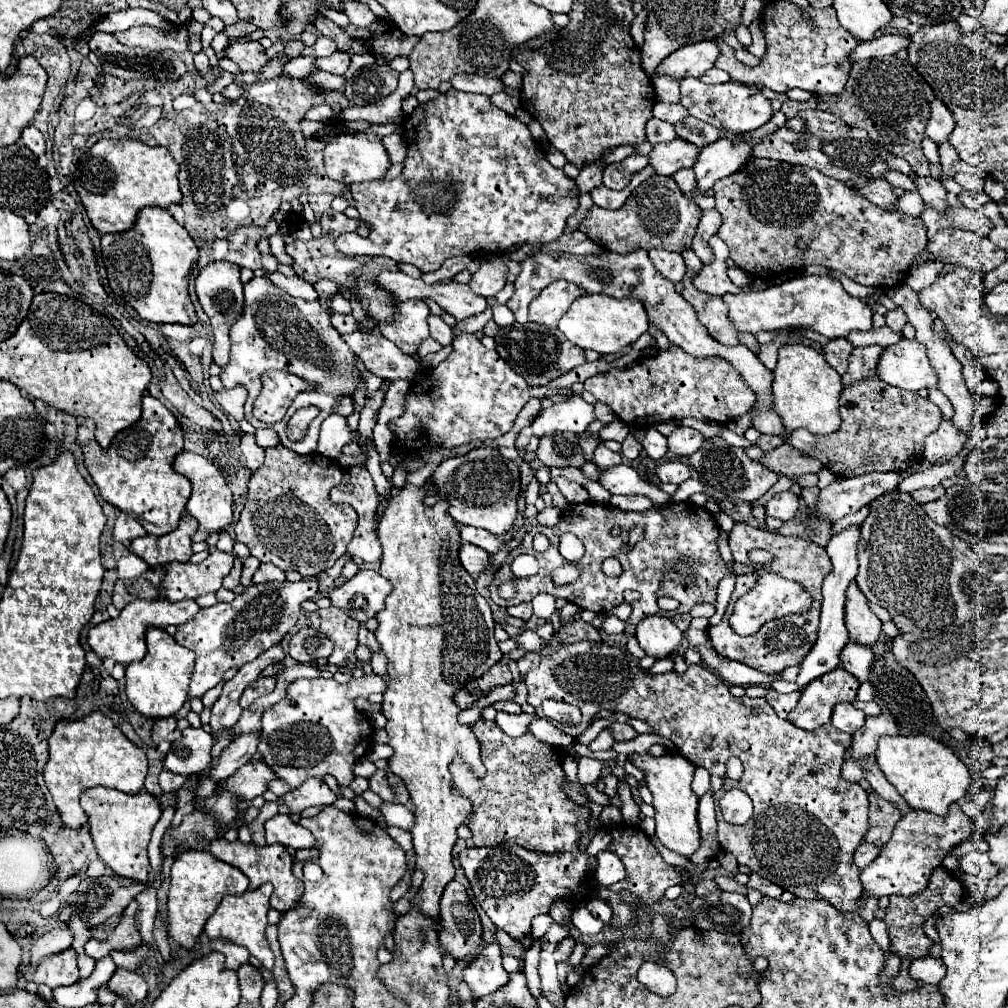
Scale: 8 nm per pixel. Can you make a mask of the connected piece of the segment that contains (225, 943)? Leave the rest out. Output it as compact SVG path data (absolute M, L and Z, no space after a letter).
M224 938L212 940L212 950L222 952L226 956L226 968L230 968L230 970L238 970L242 964L250 962L250 952L244 946L238 946Z

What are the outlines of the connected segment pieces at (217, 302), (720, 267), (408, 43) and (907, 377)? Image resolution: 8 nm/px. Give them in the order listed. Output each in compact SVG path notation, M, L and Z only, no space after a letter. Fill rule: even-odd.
M226 260L222 262L210 262L198 276L196 276L196 294L198 300L208 314L212 322L212 332L214 332L214 352L212 358L218 366L226 366L230 360L230 328L234 322L242 316L244 312L244 284L240 280L240 268L236 264L230 264Z
M714 234L708 244L710 244L710 248L714 252L714 262L708 264L708 266L704 266L698 272L698 276L692 282L694 288L700 290L700 292L706 292L706 294L714 294L714 296L722 296L726 292L732 292L732 294L742 292L738 286L732 284L732 280L726 274L726 270L728 270L726 268L728 248L726 248L724 240L718 234Z
M378 20L368 30L348 24L346 32L350 32L352 38L366 42L372 48L372 52L382 52L388 62L396 56L408 56L414 48L414 42L418 42L416 36L404 36L402 32L398 32L392 20Z
M902 338L882 352L878 378L890 386L910 392L938 388L938 374L928 360L926 346L908 338Z

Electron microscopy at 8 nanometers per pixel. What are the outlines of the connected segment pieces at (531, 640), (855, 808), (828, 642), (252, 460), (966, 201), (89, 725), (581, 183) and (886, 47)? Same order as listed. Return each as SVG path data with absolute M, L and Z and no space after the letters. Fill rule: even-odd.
M526 630L520 636L514 636L514 640L520 644L520 648L542 648L548 644L546 640L538 638L538 634L534 630Z
M590 640L564 644L554 654L544 656L540 660L540 666L526 674L526 686L528 686L528 704L536 708L538 716L544 716L540 706L546 698L562 700L580 708L582 722L578 726L556 724L572 738L580 736L588 728L588 724L592 724L594 716L600 710L608 710L608 712L620 710L630 714L632 718L646 720L656 734L672 740L678 752L686 760L690 760L694 766L706 768L710 774L716 774L724 780L722 790L714 794L716 806L722 798L722 792L732 788L744 790L752 798L754 816L742 826L728 824L722 818L720 808L716 808L718 842L722 848L726 848L736 856L738 864L748 866L752 872L758 872L762 878L768 878L770 882L786 888L798 898L806 898L806 900L822 898L830 902L834 908L844 912L852 912L858 908L858 902L862 898L862 884L858 880L860 870L854 864L852 856L870 826L868 826L868 794L862 790L860 784L848 784L840 776L842 756L846 754L852 742L850 734L838 732L832 724L824 724L812 732L800 730L792 722L778 718L764 698L732 696L728 690L728 684L716 674L712 674L710 670L702 668L700 664L688 666L684 674L678 674L672 670L658 676L658 674L650 674L648 670L642 670L632 654L622 652L620 648L612 648ZM754 708L758 708L760 714L754 714L752 712ZM732 756L742 760L744 774L740 780L730 780L726 776L726 762Z
M852 526L844 532L840 532L838 536L832 536L828 546L826 546L826 552L832 560L832 570L830 574L824 578L824 584L822 584L822 610L820 610L820 628L818 628L818 640L814 642L814 648L810 650L810 654L806 656L806 660L802 660L800 664L800 674L796 678L798 686L804 688L806 684L810 684L814 678L826 674L826 672L832 672L840 658L838 654L842 652L842 648L848 644L848 628L846 628L846 622L844 622L844 612L846 612L846 590L848 586L854 582L856 578L856 570L858 570L858 560L856 560L856 542L860 538L860 532L858 532L858 526Z
M244 434L242 436L242 444L240 444L240 450L242 454L246 456L246 462L248 462L248 468L250 472L258 472L258 468L262 466L264 462L264 448L260 448L254 440L254 434Z
M960 194L958 198L960 198L960 202L962 202L966 208L972 208L972 210L982 210L982 206L990 200L986 194L982 194L982 196L970 196L970 198L962 198L962 194Z
M94 712L84 720L60 720L48 738L50 758L44 766L44 782L54 798L62 822L68 828L80 828L88 822L78 798L86 788L112 786L114 790L136 794L142 790L148 760L146 754L134 746L102 712Z
M596 160L594 164L588 164L586 168L580 170L580 176L576 178L576 184L578 184L578 190L580 192L590 192L592 188L600 186L602 184L602 160Z
M882 34L880 38L868 40L868 42L860 42L854 50L854 60L862 60L862 58L880 58L886 54L898 54L900 50L908 50L908 46L912 44L910 36L904 34Z

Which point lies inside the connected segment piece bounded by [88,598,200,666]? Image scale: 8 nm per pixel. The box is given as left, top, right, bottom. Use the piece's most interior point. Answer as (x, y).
(124, 638)

